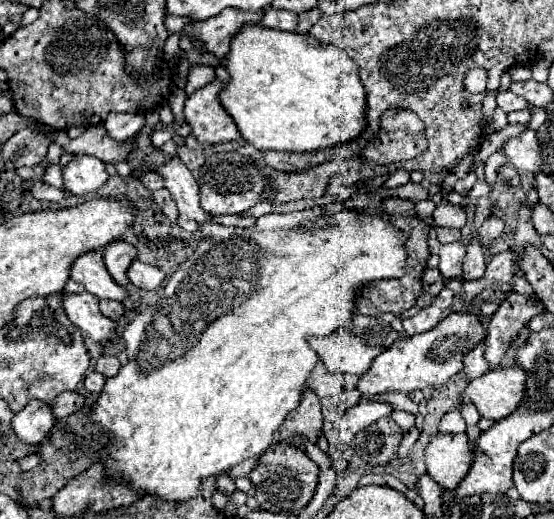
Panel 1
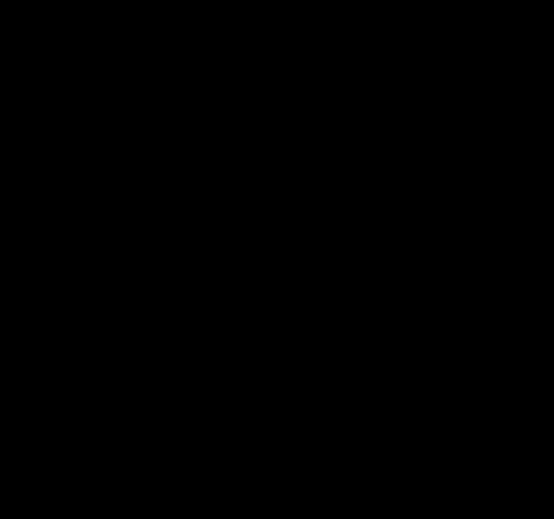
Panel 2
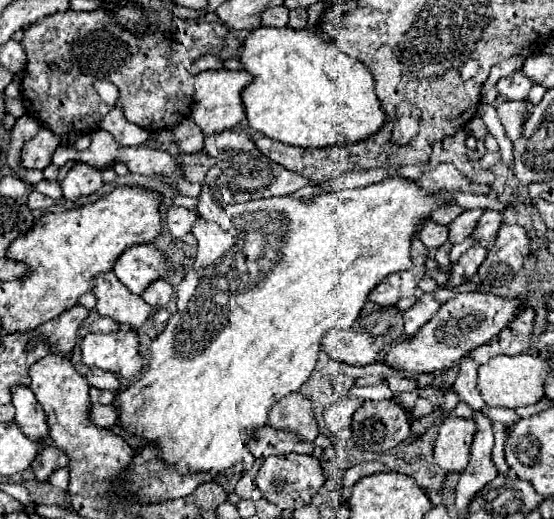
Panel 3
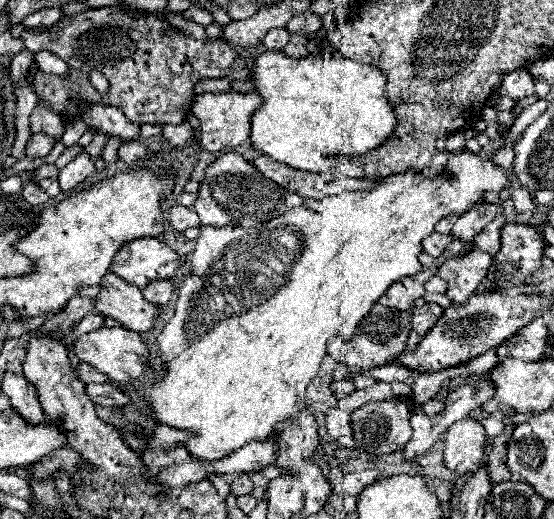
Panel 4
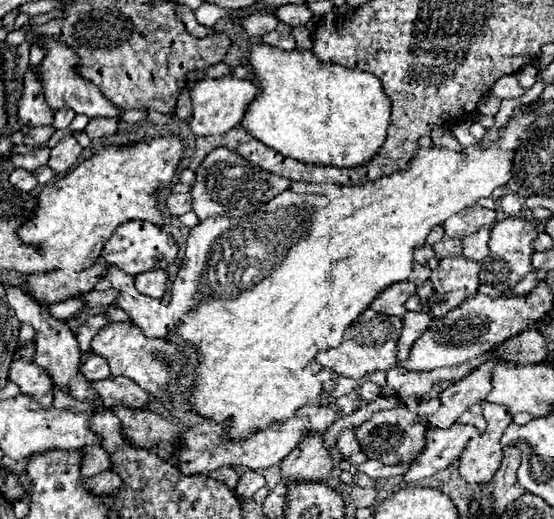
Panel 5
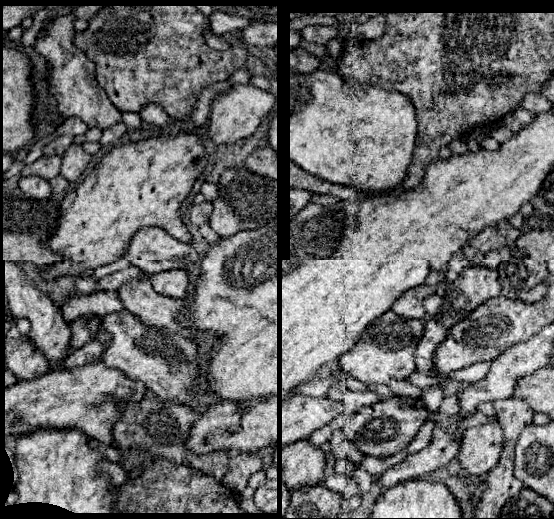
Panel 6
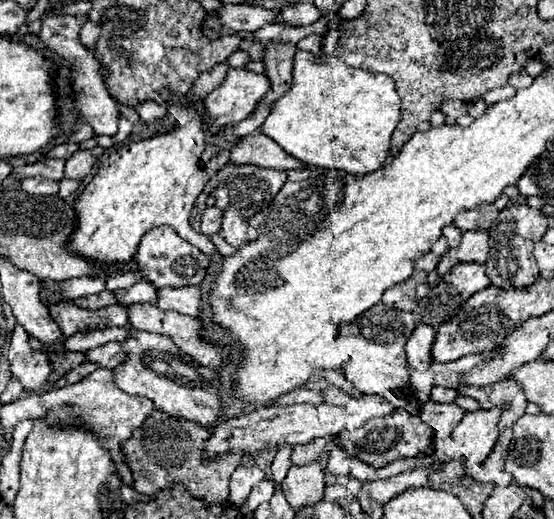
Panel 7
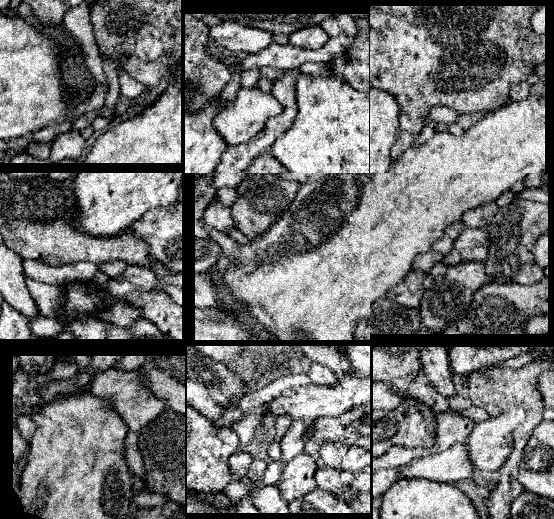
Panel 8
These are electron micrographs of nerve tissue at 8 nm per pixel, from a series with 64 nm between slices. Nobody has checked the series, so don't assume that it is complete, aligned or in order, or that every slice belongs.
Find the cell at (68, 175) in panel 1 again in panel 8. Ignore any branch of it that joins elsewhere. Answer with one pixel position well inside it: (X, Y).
(69, 146)

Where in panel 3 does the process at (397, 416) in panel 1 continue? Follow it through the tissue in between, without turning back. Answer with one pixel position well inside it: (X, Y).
(407, 400)

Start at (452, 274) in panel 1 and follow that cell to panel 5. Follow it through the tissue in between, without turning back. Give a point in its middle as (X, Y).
(469, 222)

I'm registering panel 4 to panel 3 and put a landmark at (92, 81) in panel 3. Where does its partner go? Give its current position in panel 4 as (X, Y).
(88, 77)

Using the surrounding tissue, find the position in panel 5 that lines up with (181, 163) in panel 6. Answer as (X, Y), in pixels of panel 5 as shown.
(168, 153)

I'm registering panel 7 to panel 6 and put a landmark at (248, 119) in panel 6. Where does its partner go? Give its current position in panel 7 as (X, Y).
(238, 104)

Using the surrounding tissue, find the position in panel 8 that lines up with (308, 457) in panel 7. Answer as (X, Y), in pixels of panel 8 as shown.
(301, 442)

